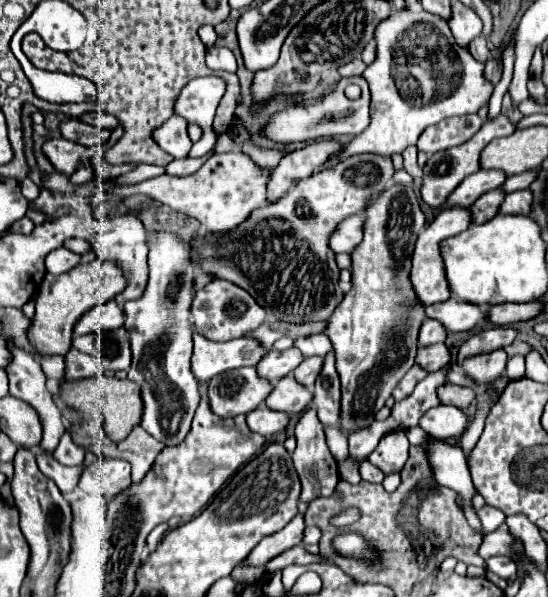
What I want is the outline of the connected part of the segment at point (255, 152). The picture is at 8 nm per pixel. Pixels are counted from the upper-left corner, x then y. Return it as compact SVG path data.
M246 141L244 147L242 147L242 151L244 151L246 155L250 155L250 159L252 159L258 167L268 169L268 171L272 171L272 169L280 163L280 159L284 157L284 153L282 153L280 149L262 149L262 147L256 147L252 141Z

